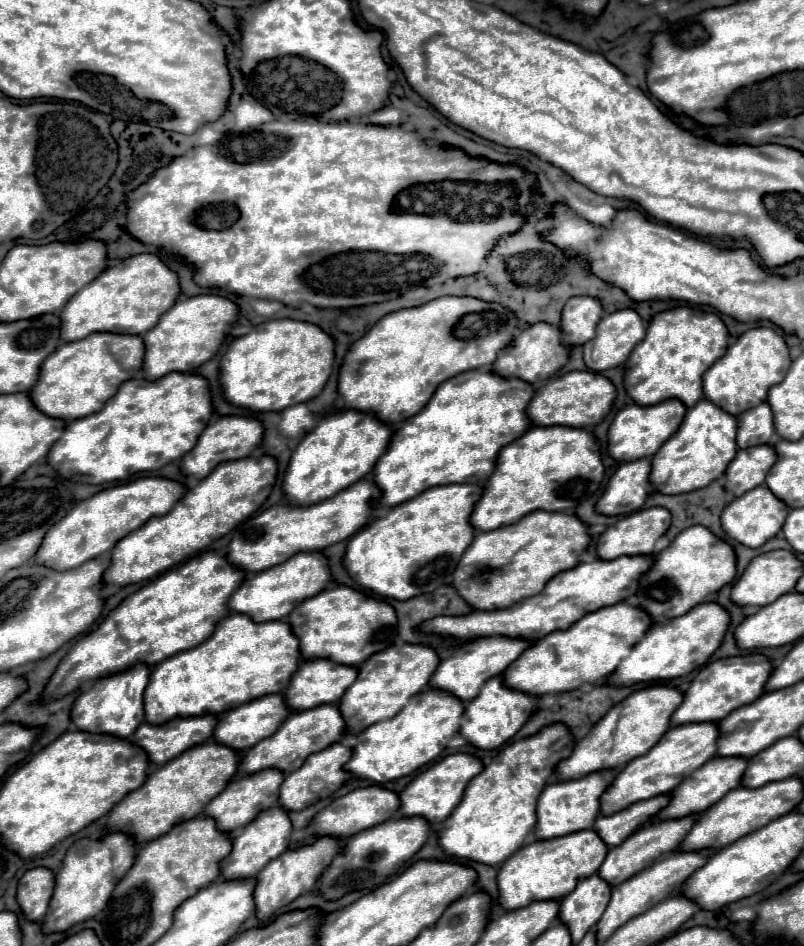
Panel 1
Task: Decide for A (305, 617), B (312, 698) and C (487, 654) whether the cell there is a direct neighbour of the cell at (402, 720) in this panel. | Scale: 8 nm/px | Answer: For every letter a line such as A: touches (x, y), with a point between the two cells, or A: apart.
A: apart
B: apart
C: touches (448, 693)

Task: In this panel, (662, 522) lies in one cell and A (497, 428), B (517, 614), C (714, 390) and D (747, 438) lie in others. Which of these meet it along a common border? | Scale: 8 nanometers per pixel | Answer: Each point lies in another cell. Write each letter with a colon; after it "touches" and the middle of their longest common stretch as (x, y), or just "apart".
A: apart
B: touches (621, 555)
C: apart
D: apart

